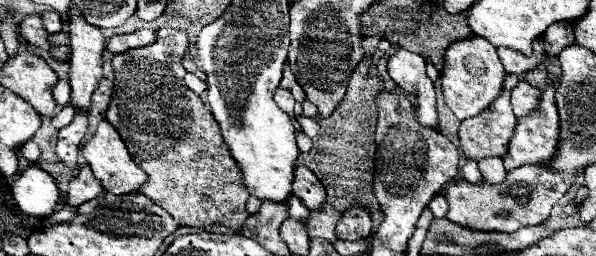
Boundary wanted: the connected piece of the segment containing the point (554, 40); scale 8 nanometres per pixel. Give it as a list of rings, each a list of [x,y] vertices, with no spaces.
[[[551,24],[545,34],[543,34],[543,44],[545,44],[545,56],[559,56],[559,52],[573,44],[575,36],[573,36],[573,24]]]

